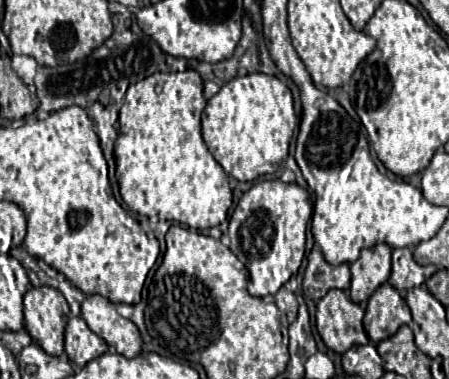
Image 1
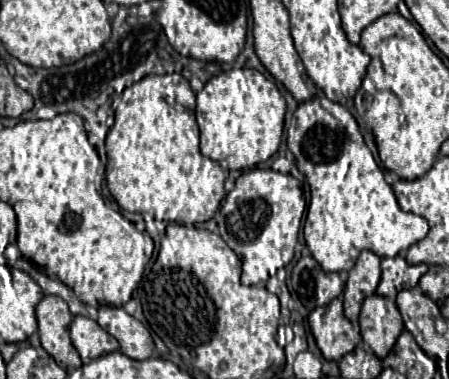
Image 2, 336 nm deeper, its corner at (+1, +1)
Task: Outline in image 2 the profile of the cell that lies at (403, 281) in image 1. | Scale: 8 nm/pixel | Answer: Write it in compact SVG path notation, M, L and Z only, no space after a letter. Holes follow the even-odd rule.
M400 255L386 257L386 259L382 259L382 279L380 279L376 293L382 297L394 299L398 295L398 291L418 285L421 276L427 271L427 265L410 266Z

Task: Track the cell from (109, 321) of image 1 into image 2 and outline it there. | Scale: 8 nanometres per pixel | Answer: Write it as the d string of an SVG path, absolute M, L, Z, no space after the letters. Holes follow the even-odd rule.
M110 305L100 307L98 323L112 337L116 337L116 341L120 343L120 351L130 359L142 361L152 355L154 349L152 335L138 319L128 315L122 307L110 307Z

